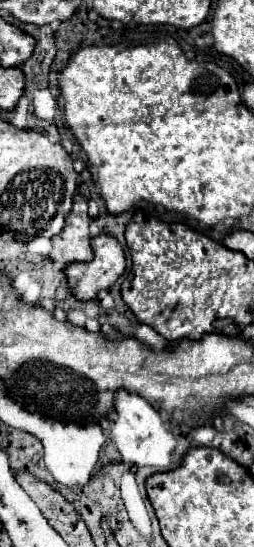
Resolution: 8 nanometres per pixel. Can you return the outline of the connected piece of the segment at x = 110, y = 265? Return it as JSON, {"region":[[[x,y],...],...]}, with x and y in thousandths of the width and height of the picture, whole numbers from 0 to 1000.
{"region":[[[390,428],[358,450],[374,461],[358,479],[287,479],[256,490],[272,527],[311,548],[366,548],[390,530],[429,527],[492,497],[492,464],[445,431]]]}

